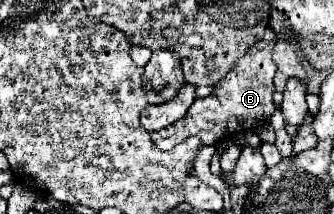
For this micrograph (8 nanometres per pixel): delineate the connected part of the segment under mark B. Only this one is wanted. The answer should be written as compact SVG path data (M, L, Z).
M267 29L265 37L259 43L255 43L255 47L251 47L247 55L243 55L243 59L239 59L239 63L235 63L229 75L219 83L217 95L197 99L189 107L187 115L183 115L183 119L175 121L171 127L163 131L151 133L151 139L155 141L155 145L161 147L163 151L169 151L191 135L199 135L201 143L205 145L217 145L221 143L221 135L251 131L265 125L271 119L271 113L275 111L275 103L273 103L275 67L271 59L271 51L275 43L277 43L277 35L273 33L273 29Z

